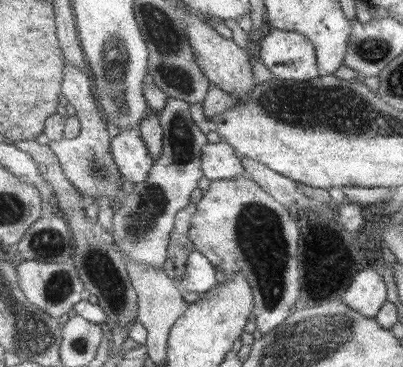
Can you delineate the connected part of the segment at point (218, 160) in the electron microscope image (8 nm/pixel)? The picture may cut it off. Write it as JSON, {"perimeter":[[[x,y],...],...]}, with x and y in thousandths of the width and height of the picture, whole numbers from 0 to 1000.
{"perimeter":[[[553,379],[506,401],[501,458],[506,480],[524,493],[571,490],[591,474],[608,477],[588,409]]]}

